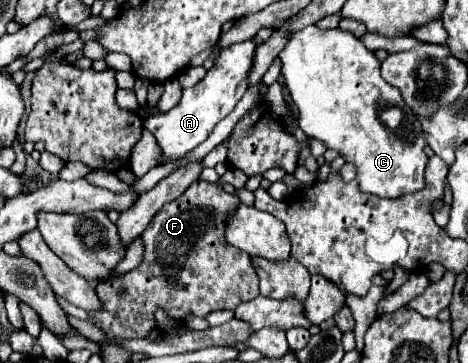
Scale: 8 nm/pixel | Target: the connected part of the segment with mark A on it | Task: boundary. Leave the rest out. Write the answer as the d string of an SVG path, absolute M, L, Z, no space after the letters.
M253 38L221 48L217 58L215 58L213 68L207 70L205 78L199 84L195 84L193 88L183 90L181 102L175 108L171 108L165 114L159 112L157 116L151 116L143 122L145 128L149 128L149 132L157 138L159 146L163 148L165 162L177 160L177 158L185 156L189 150L193 150L195 146L199 146L203 140L207 140L207 136L213 132L213 128L227 114L233 112L237 102L251 88L249 72L253 68L255 48L257 48L257 42Z

